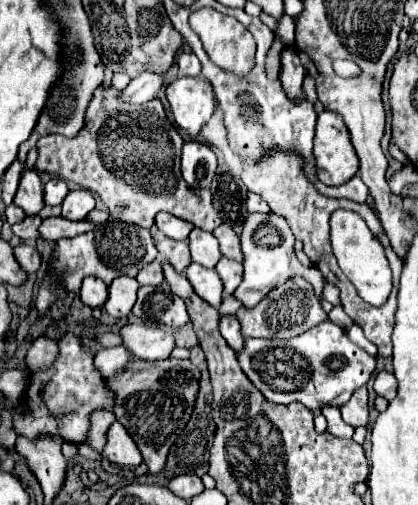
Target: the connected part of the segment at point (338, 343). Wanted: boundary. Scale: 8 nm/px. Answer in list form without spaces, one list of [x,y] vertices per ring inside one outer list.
[[[331,320],[289,340],[245,340],[245,346],[237,352],[237,360],[241,370],[267,400],[277,404],[301,402],[309,410],[343,406],[359,386],[367,384],[377,364],[375,356],[369,356],[353,344],[347,330]]]

